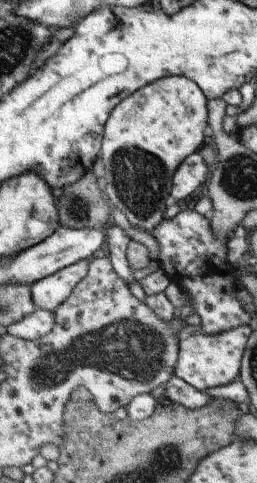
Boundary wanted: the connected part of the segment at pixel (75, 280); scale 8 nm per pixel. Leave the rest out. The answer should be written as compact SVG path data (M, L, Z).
M90 259L79 260L72 266L59 270L32 285L35 304L38 308L56 312L61 304L66 303L90 272Z

